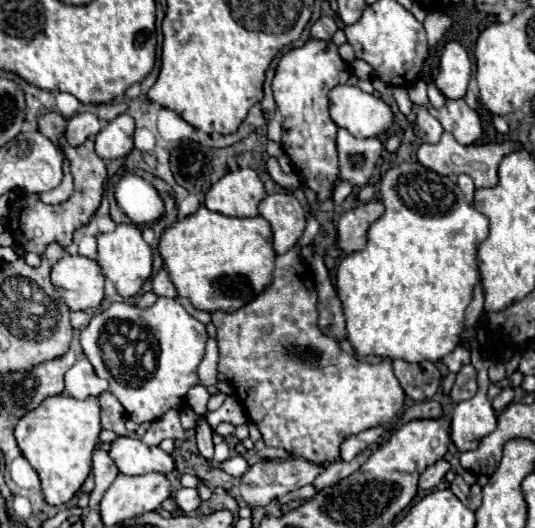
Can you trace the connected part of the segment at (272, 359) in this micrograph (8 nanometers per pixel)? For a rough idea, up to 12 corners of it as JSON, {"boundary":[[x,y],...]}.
{"boundary":[[300,251],[234,313],[218,371],[268,447],[326,465],[404,407],[392,361],[318,329]]}

